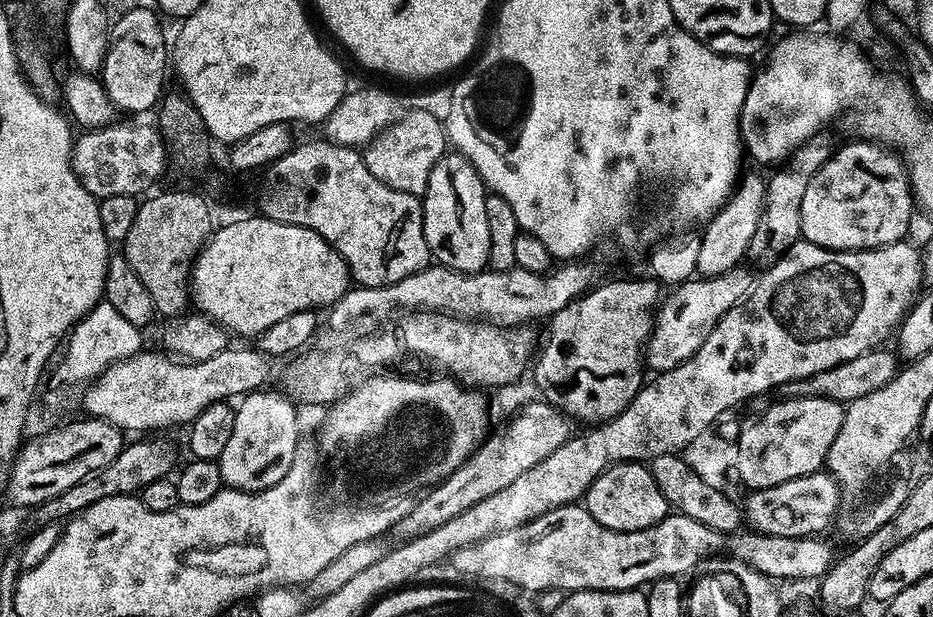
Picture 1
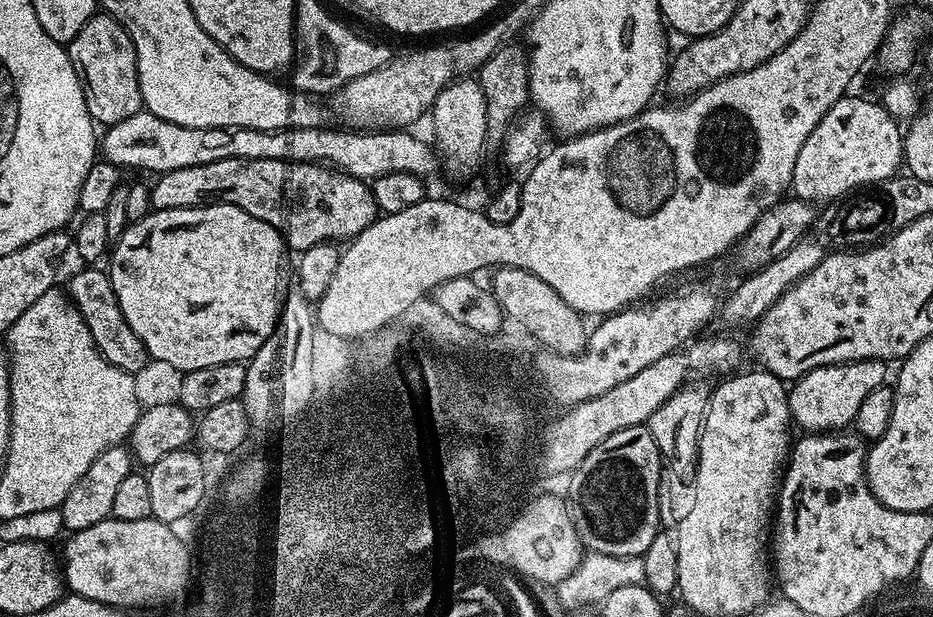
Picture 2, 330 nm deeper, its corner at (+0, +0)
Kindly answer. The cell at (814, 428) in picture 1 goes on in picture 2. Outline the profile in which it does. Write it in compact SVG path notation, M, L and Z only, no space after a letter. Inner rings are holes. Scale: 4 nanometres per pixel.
M853 360L850 364L831 364L828 368L816 368L813 372L807 372L791 385L788 392L788 415L791 423L796 424L808 434L836 434L844 428L860 412L860 407L868 400L871 392L876 392L880 388L880 383L884 380L883 360Z

